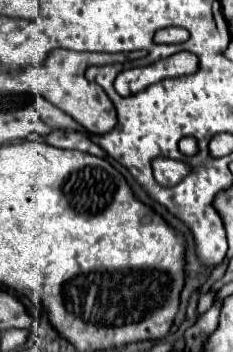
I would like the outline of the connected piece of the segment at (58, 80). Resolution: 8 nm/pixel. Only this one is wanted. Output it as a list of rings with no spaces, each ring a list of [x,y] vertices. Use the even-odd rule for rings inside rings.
[[[57,48],[49,52],[49,56],[35,66],[35,82],[37,92],[49,100],[53,106],[67,112],[71,118],[75,118],[81,126],[85,126],[91,134],[107,134],[117,124],[117,114],[111,104],[111,100],[105,96],[104,90],[93,82],[85,80],[85,68],[87,66],[101,66],[101,64],[115,64],[133,60],[133,52],[117,52],[117,54],[105,54],[105,52],[75,52],[75,50],[63,50]]]

